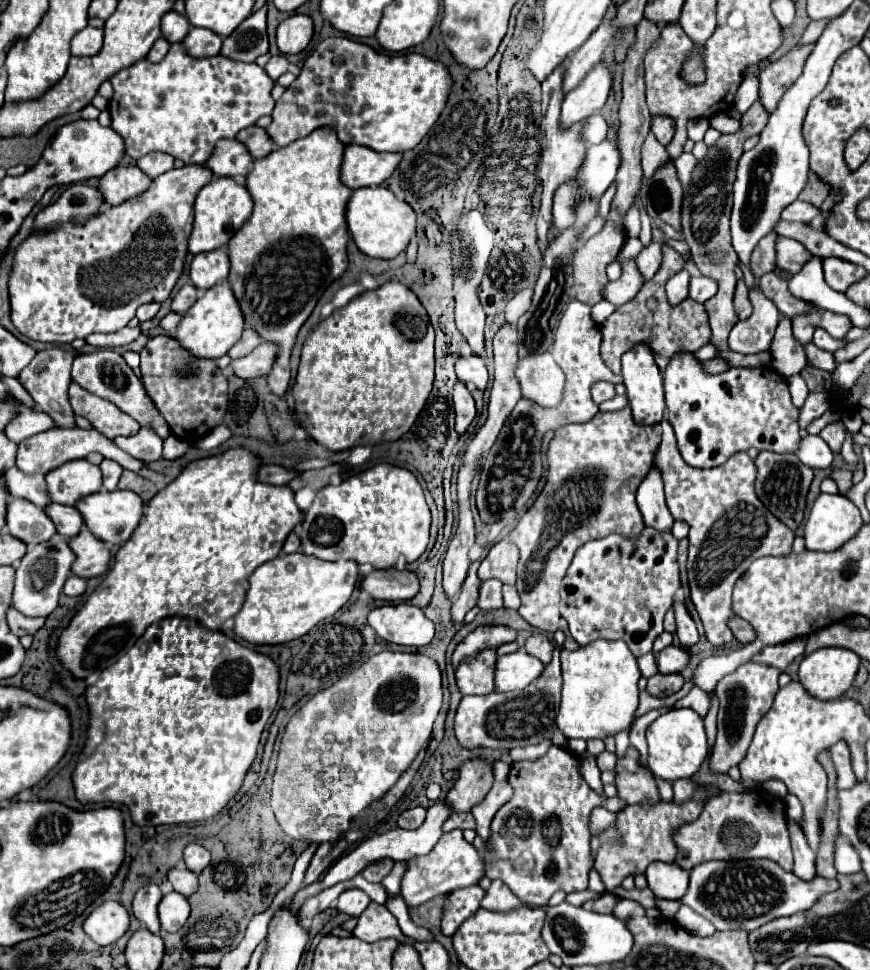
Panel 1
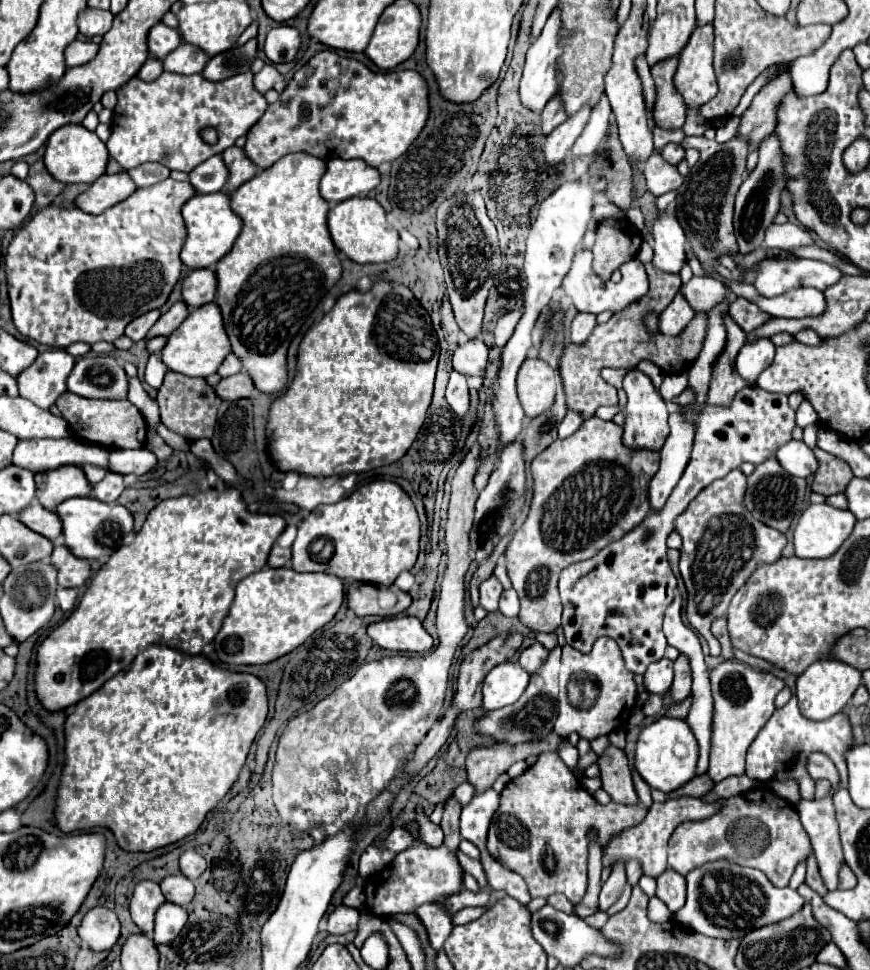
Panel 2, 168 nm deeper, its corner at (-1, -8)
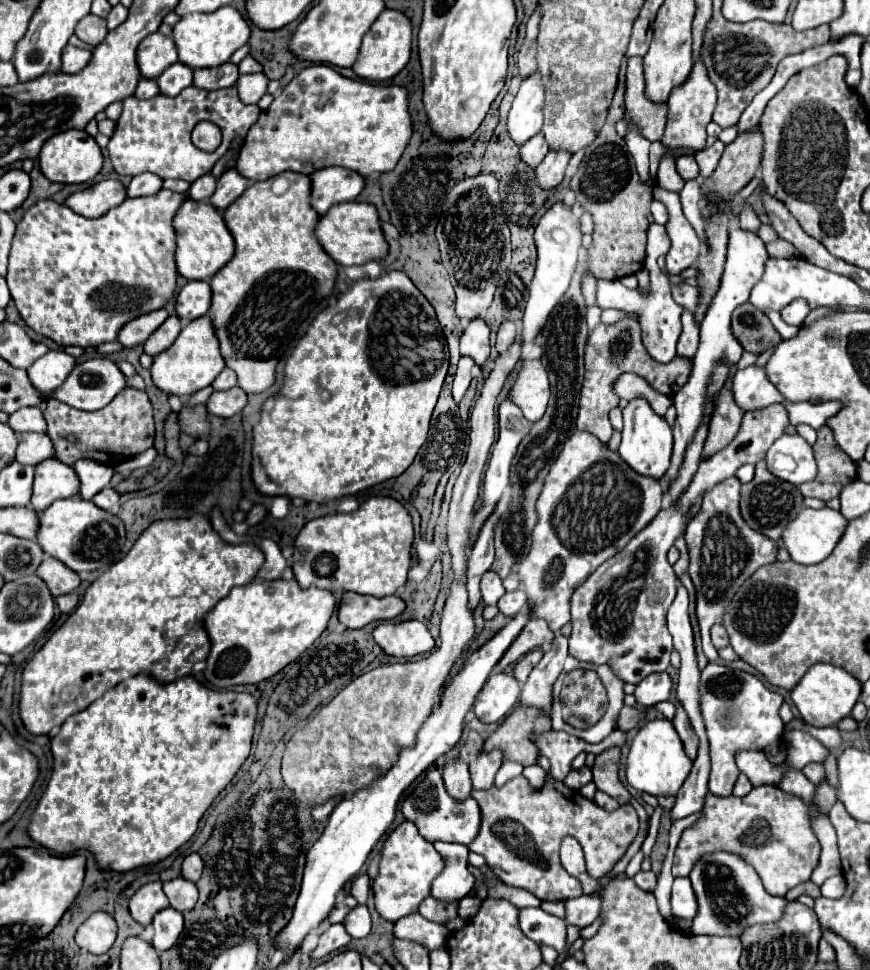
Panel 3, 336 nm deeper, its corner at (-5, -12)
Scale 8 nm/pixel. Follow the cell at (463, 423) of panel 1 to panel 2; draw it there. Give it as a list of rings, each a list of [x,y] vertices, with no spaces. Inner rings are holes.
[[[455,370],[451,372],[445,398],[447,398],[449,406],[453,408],[453,412],[459,418],[463,418],[465,412],[467,412],[467,408],[469,408],[469,390],[467,390],[467,380],[465,380],[463,374],[459,374]]]

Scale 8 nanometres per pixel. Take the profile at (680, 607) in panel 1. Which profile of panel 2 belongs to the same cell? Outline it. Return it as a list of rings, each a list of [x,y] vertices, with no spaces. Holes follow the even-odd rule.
[[[683,654],[675,660],[675,680],[671,686],[671,698],[673,704],[681,704],[691,694],[691,674],[689,674],[689,662],[683,658]]]

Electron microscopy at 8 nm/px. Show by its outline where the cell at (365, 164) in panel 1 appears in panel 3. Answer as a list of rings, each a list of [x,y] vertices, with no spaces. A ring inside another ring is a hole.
[[[331,166],[311,174],[311,204],[323,216],[339,202],[355,200],[365,188],[365,178],[353,170]]]

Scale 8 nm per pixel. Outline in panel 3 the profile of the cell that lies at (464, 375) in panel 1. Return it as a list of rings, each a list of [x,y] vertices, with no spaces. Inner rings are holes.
[[[481,318],[467,324],[461,336],[461,356],[469,356],[477,366],[483,366],[489,358],[489,328]]]

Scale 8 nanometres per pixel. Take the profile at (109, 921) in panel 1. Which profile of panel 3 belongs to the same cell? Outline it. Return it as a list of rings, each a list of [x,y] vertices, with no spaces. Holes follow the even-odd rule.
[[[93,912],[77,930],[75,942],[91,954],[105,954],[117,938],[117,922],[107,912]]]

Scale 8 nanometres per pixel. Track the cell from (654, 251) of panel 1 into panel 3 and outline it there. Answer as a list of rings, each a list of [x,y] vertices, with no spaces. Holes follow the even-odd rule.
[[[655,186],[653,198],[663,202],[669,212],[669,220],[665,224],[665,230],[671,238],[671,250],[667,252],[667,272],[681,274],[685,268],[695,264],[701,246],[699,238],[681,210],[681,198],[677,192],[669,192]]]

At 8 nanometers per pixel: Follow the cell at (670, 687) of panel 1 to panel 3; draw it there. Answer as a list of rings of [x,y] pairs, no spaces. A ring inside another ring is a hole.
[[[623,706],[623,710],[621,710],[621,720],[617,720],[617,728],[621,728],[621,730],[627,732],[627,730],[635,728],[643,718],[645,718],[645,712],[643,712],[643,710],[631,708],[631,706]]]

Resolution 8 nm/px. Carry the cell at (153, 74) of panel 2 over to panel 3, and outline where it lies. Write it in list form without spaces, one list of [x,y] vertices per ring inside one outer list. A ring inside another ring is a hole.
[[[141,78],[139,86],[135,90],[135,96],[137,98],[153,98],[157,92],[159,92],[159,86],[153,78]]]

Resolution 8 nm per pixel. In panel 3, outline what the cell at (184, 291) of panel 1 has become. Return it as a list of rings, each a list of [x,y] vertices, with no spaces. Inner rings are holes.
[[[173,314],[145,342],[145,352],[151,354],[151,356],[157,356],[165,348],[169,348],[171,342],[175,342],[179,332],[181,332],[181,318],[177,318],[177,314]]]

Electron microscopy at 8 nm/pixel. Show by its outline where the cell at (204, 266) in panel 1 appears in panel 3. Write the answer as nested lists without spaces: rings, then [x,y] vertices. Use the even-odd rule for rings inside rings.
[[[205,280],[187,282],[177,296],[177,316],[181,322],[191,322],[211,308],[211,286]]]

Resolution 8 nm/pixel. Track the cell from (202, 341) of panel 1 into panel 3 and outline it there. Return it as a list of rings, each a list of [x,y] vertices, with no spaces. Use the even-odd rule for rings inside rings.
[[[201,316],[195,318],[193,322],[185,324],[183,330],[179,332],[177,340],[163,350],[161,354],[155,356],[153,366],[151,366],[151,376],[157,388],[161,388],[163,392],[171,392],[177,396],[189,396],[205,386],[209,386],[217,374],[225,368],[225,360],[221,356],[219,350],[219,338],[215,334],[215,326],[213,320],[209,320],[209,316]]]

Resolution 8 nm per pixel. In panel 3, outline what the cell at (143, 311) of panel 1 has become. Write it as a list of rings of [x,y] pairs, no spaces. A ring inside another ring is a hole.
[[[161,308],[157,312],[149,312],[149,314],[143,314],[141,318],[135,318],[133,322],[129,322],[127,326],[121,328],[121,334],[117,336],[117,340],[123,344],[123,346],[137,346],[137,344],[143,344],[165,320],[167,320],[167,310]]]

